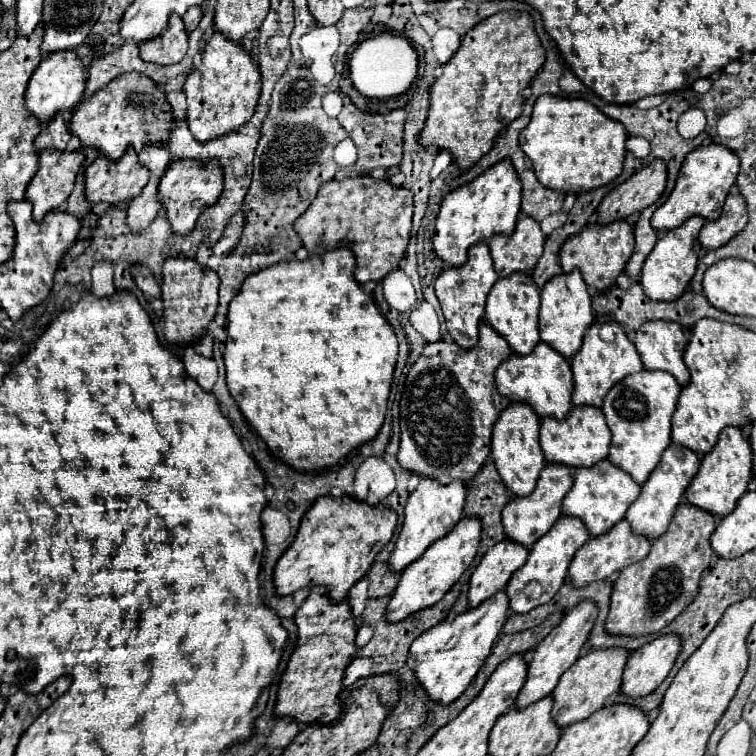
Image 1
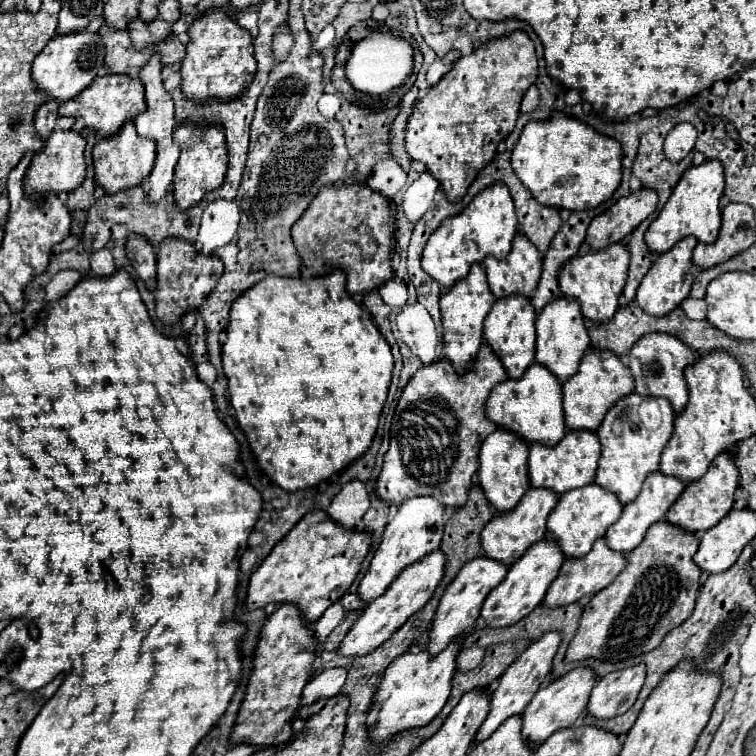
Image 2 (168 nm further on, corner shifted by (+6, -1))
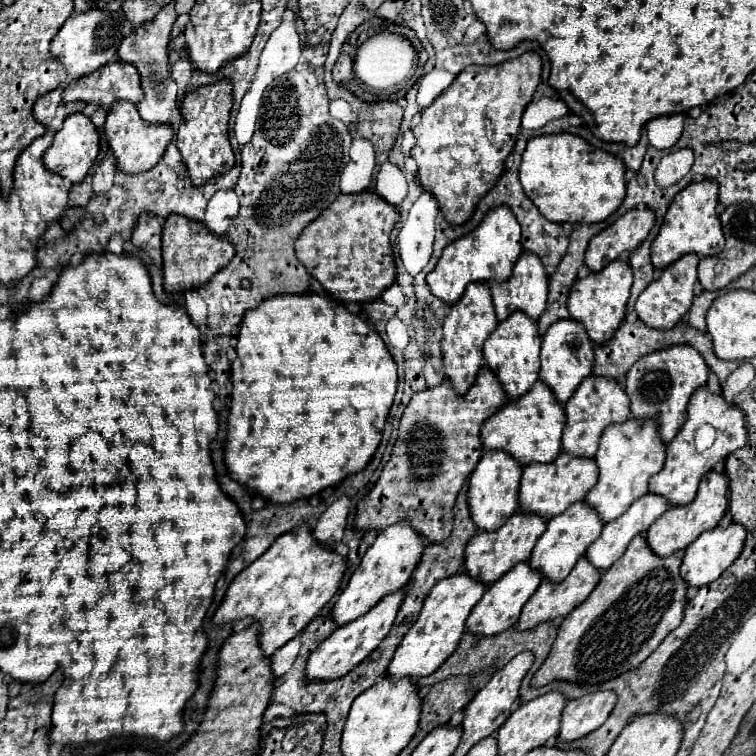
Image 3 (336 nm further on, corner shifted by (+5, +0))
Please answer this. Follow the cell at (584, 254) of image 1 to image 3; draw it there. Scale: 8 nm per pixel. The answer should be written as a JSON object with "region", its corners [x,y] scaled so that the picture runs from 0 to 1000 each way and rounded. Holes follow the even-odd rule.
{"region":[[[812,344],[796,360],[780,360],[775,368],[762,370],[751,394],[754,418],[772,431],[783,452],[802,455],[825,423],[833,381],[836,381],[836,354],[825,344]]]}

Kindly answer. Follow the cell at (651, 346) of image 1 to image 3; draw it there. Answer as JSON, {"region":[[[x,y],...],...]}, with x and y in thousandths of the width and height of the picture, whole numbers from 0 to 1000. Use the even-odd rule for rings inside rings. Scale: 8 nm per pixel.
{"region":[[[886,458],[849,471],[828,495],[828,521],[833,526],[836,553],[865,556],[873,582],[884,587],[907,558],[907,537],[921,513],[937,508],[939,487],[915,458]]]}

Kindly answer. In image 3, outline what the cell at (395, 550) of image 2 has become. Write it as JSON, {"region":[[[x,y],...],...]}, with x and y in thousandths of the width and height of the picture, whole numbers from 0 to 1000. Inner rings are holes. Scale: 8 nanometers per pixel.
{"region":[[[526,690],[526,693],[519,693],[511,701],[505,701],[500,706],[497,717],[484,728],[474,751],[466,757],[458,778],[442,796],[442,802],[437,807],[437,817],[447,828],[455,828],[455,825],[471,820],[474,815],[484,812],[489,804],[495,804],[508,788],[532,780],[534,772],[540,770],[540,765],[545,762],[545,754],[550,751],[550,746],[561,730],[561,722],[563,722],[561,712],[537,690]]]}

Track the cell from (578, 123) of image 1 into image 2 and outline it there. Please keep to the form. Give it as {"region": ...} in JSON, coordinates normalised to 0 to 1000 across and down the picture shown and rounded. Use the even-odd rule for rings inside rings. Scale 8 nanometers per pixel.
{"region":[[[731,147],[726,157],[702,157],[679,197],[676,221],[705,261],[737,276],[769,279],[803,266],[821,242],[821,189],[795,179],[782,165],[745,149]]]}

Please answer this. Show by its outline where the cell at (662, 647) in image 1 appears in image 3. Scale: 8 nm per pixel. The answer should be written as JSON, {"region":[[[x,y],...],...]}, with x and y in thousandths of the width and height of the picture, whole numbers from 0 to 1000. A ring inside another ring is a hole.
{"region":[[[780,915],[765,926],[754,926],[743,942],[741,966],[735,971],[738,981],[757,981],[772,976],[783,966],[794,963],[807,947],[815,931],[815,918],[810,915]]]}

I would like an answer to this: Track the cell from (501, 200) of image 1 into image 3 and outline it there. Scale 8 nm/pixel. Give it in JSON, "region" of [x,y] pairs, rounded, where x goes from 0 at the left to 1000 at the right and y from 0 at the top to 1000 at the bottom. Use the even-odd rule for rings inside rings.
{"region":[[[661,272],[643,283],[638,296],[619,312],[598,320],[587,328],[585,341],[579,344],[577,354],[563,365],[563,376],[569,386],[590,402],[603,402],[614,389],[614,381],[622,373],[643,376],[648,370],[669,373],[677,362],[677,352],[688,341],[690,323],[688,323],[688,296],[672,272]]]}

